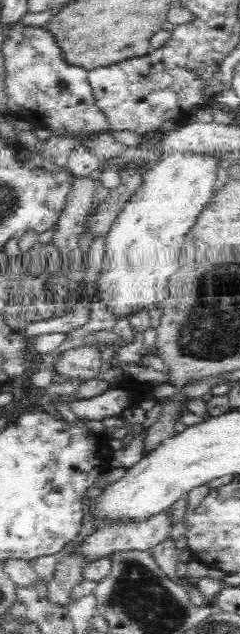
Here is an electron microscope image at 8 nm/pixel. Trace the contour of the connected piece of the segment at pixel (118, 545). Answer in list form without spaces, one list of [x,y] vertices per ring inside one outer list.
[[[168,509],[166,512],[157,513],[140,524],[118,524],[117,527],[98,528],[96,532],[82,539],[82,543],[68,556],[82,556],[86,563],[106,557],[110,554],[123,551],[148,551],[155,545],[162,543],[169,537],[171,530],[171,515]]]

